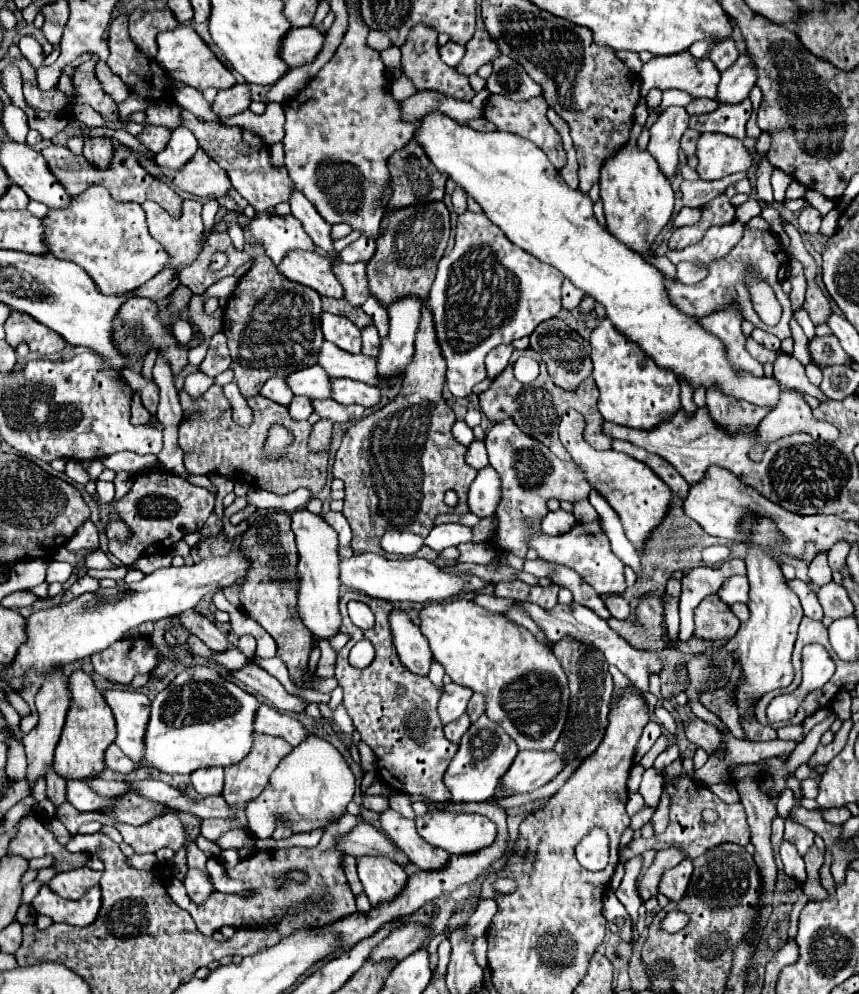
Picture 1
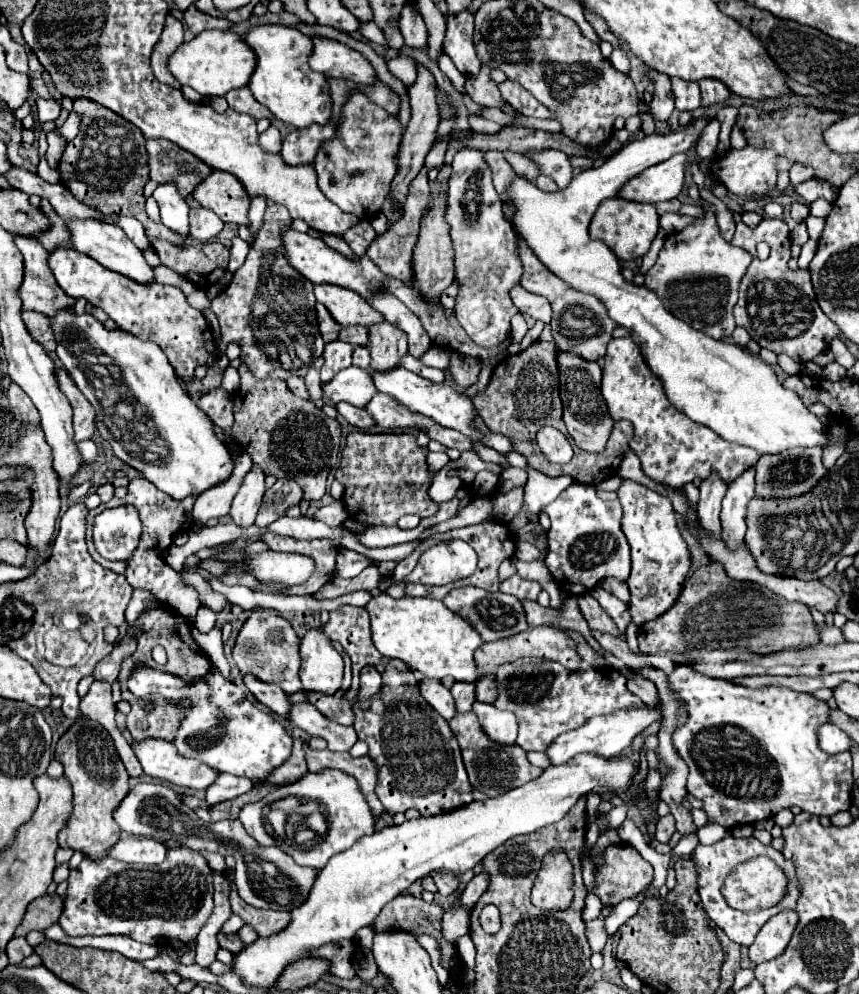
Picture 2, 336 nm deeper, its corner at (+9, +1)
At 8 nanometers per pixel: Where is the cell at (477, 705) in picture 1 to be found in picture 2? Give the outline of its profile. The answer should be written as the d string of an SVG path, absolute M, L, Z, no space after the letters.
M484 674L478 678L476 682L476 698L480 702L488 702L492 704L498 696L498 690L496 690L496 674Z

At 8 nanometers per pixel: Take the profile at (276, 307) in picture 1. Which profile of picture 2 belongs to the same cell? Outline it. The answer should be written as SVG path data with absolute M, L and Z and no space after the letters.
M270 204L264 214L262 228L256 234L254 244L250 246L250 254L246 262L234 272L234 280L228 288L224 288L216 300L212 300L212 312L220 322L220 346L226 348L230 342L238 342L242 348L242 362L250 366L256 378L288 378L288 376L304 376L298 374L302 366L310 366L316 358L324 352L324 340L318 332L316 322L316 298L314 298L314 284L308 282L300 272L296 272L284 256L282 234L286 228L292 226L292 216L280 204Z

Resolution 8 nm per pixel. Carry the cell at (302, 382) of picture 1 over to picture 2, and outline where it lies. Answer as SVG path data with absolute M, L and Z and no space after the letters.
M350 366L346 370L340 370L332 382L324 384L324 394L334 404L338 402L350 402L358 408L364 408L368 400L372 400L372 394L376 394L376 386L372 382L372 370Z

